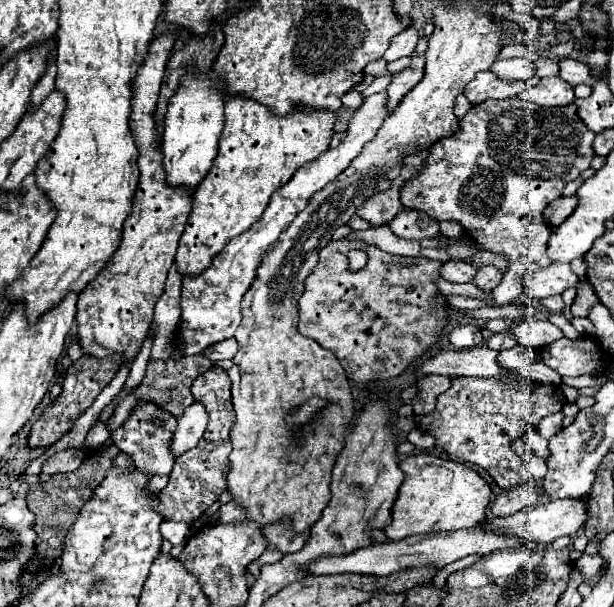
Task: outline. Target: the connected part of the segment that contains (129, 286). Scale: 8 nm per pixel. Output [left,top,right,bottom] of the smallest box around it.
[78,33,192,365]

